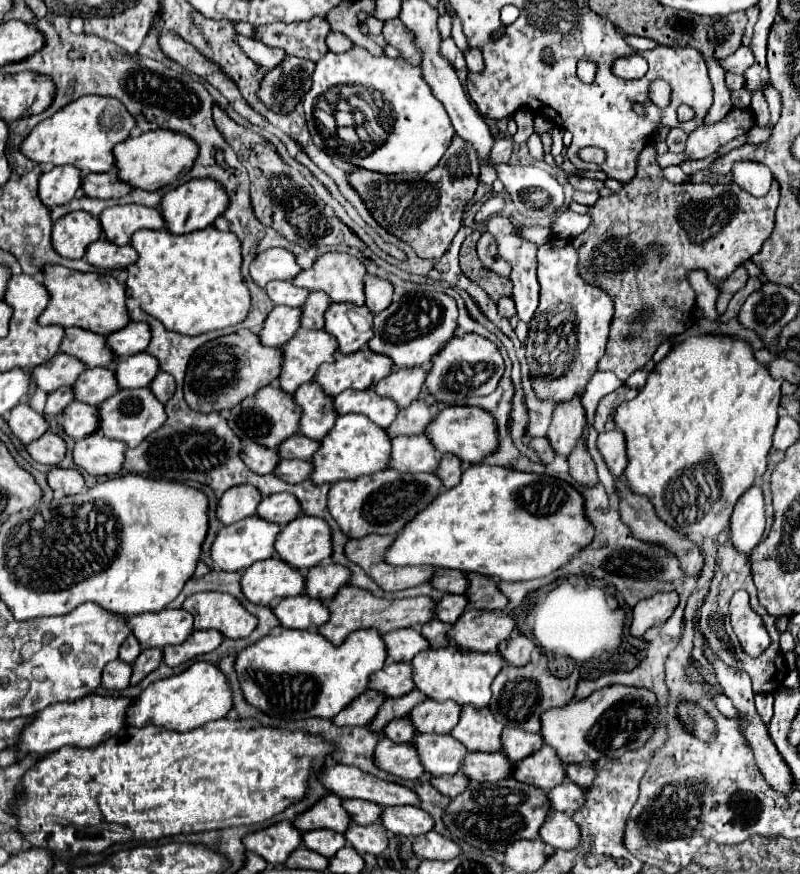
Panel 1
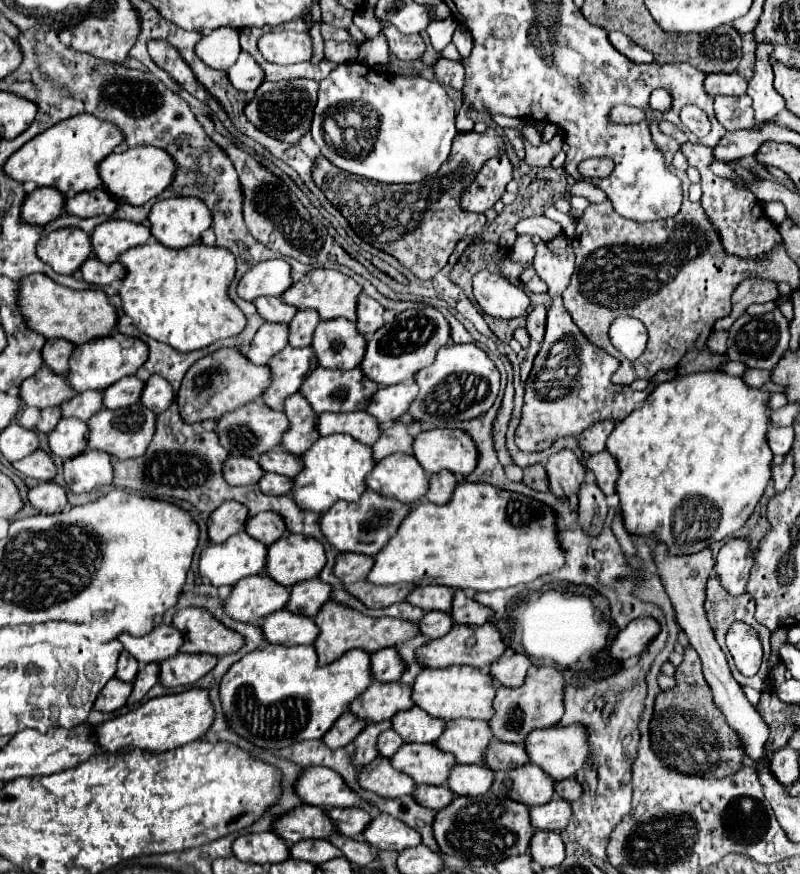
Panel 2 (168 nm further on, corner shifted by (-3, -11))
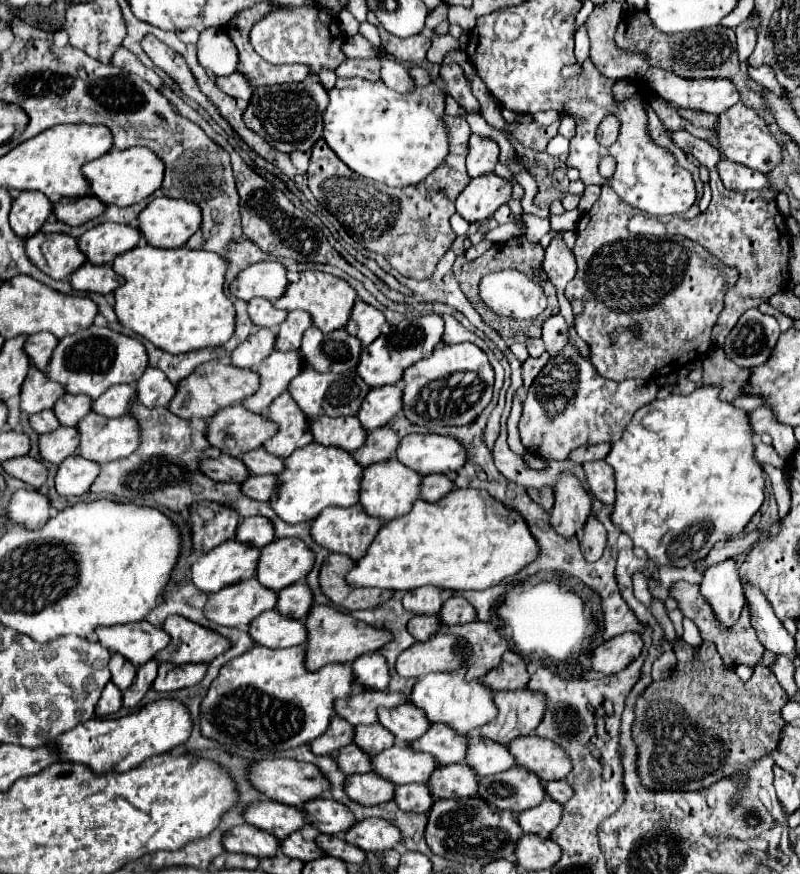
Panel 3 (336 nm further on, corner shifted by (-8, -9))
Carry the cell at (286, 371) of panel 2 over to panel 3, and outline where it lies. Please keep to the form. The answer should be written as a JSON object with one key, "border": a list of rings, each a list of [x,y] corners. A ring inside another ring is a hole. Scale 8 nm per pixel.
{"border":[[[273,351],[257,367],[257,373],[259,373],[257,393],[247,397],[241,405],[245,405],[245,409],[257,415],[265,415],[271,401],[279,397],[283,391],[287,391],[289,381],[295,375],[299,375],[301,367],[303,365],[301,365],[299,351]]]}

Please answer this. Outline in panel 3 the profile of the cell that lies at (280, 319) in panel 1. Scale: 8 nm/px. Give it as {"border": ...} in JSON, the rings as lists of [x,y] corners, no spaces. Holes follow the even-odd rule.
{"border":[[[257,329],[231,353],[231,365],[241,369],[255,369],[275,347],[275,333],[271,329]]]}

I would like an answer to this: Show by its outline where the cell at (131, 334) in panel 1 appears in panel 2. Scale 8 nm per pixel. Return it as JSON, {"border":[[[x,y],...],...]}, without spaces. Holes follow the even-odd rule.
{"border":[[[122,333],[102,337],[102,339],[96,339],[86,345],[76,347],[74,357],[70,359],[68,381],[78,393],[88,391],[88,389],[104,391],[118,379],[122,379],[126,375],[134,375],[138,371],[138,367],[142,367],[144,359],[148,359],[148,345],[144,341],[140,341],[138,337],[128,337]]]}

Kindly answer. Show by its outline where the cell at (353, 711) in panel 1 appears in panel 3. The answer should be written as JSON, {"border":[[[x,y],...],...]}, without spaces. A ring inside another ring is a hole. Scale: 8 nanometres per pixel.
{"border":[[[335,715],[335,717],[331,717],[329,729],[321,737],[313,739],[309,743],[309,747],[317,755],[333,755],[335,751],[347,747],[351,741],[353,741],[353,725],[347,725],[345,719]]]}

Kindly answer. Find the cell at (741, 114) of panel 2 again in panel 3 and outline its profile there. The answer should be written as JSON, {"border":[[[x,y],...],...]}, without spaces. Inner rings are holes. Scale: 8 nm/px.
{"border":[[[741,101],[737,105],[733,105],[729,111],[719,115],[715,137],[719,143],[721,157],[725,157],[729,161],[747,165],[761,173],[769,173],[777,163],[781,163],[781,147],[775,141],[775,137],[771,135],[771,131],[767,129],[765,121],[753,109],[745,107]]]}

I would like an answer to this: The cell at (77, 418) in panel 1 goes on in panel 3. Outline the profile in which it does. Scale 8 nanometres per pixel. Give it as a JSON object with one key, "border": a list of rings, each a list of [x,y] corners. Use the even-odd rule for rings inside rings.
{"border":[[[59,427],[53,433],[45,433],[39,437],[39,455],[59,465],[63,459],[75,455],[77,451],[77,429],[75,427]]]}

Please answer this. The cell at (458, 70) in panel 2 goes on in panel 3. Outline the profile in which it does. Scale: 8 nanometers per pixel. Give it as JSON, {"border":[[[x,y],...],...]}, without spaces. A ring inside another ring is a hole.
{"border":[[[441,65],[441,71],[439,71],[441,79],[445,81],[445,87],[447,87],[447,93],[467,111],[467,113],[479,113],[481,107],[477,103],[477,99],[473,97],[471,93],[471,87],[467,83],[467,77],[463,73],[463,69],[459,65]]]}

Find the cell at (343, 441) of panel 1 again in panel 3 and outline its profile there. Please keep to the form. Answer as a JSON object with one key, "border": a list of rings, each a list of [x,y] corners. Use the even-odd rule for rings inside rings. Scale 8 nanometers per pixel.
{"border":[[[309,443],[283,459],[285,467],[277,475],[277,497],[271,503],[273,511],[289,525],[313,521],[325,507],[351,507],[357,503],[361,471],[351,453],[343,449],[327,449],[319,443]]]}

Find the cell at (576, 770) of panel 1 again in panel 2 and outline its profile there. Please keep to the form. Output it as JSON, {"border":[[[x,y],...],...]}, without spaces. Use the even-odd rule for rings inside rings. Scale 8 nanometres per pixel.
{"border":[[[574,777],[556,783],[554,789],[556,789],[556,793],[558,793],[562,799],[566,799],[566,801],[570,801],[570,803],[576,801],[576,799],[580,799],[580,795],[582,795],[582,787],[580,787],[580,783],[578,783]]]}

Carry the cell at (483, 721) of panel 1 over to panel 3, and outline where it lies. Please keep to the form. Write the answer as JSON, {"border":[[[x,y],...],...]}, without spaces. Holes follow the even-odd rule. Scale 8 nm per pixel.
{"border":[[[429,725],[431,729],[425,731],[417,741],[407,743],[413,751],[429,753],[435,757],[437,765],[453,765],[453,763],[465,763],[465,747],[467,737],[459,737],[449,729],[447,725]]]}

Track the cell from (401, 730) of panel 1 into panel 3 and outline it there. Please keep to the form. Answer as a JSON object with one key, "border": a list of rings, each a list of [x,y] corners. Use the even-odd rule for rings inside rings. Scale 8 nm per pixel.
{"border":[[[373,723],[373,725],[357,725],[353,729],[353,743],[363,749],[367,755],[377,755],[381,753],[383,749],[389,749],[393,747],[393,741],[395,737],[379,723]]]}

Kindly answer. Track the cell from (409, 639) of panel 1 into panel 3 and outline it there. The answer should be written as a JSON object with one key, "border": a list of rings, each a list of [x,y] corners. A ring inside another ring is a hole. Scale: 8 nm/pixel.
{"border":[[[379,653],[357,657],[357,661],[353,661],[351,667],[355,675],[355,685],[363,685],[367,689],[387,689],[389,669],[385,657],[381,657]]]}

